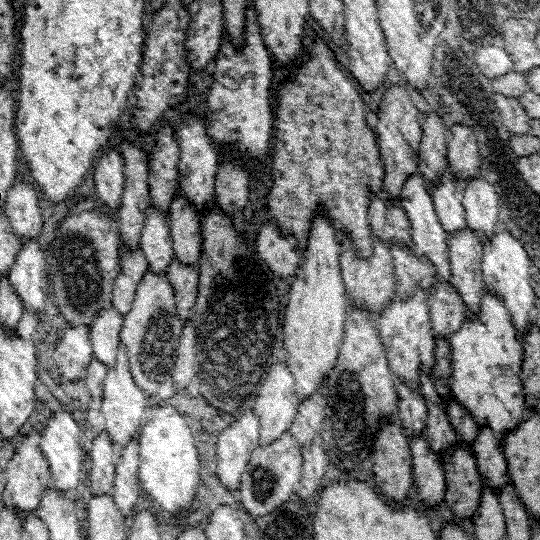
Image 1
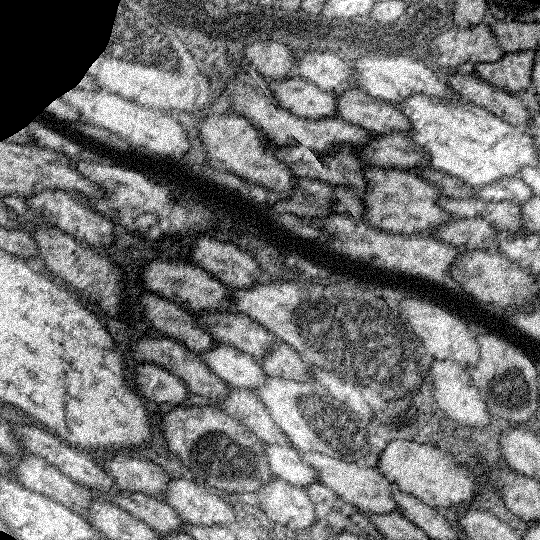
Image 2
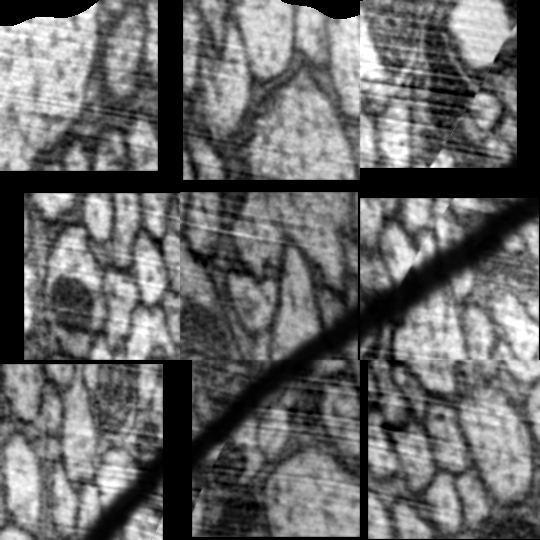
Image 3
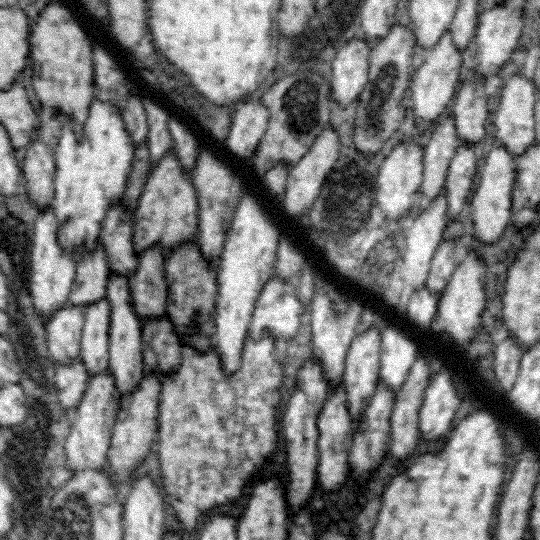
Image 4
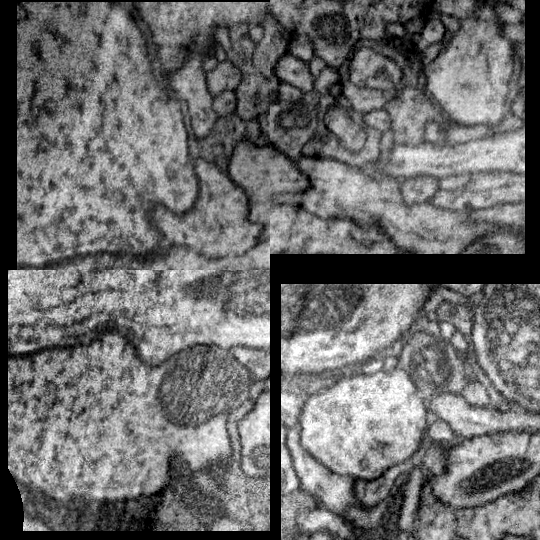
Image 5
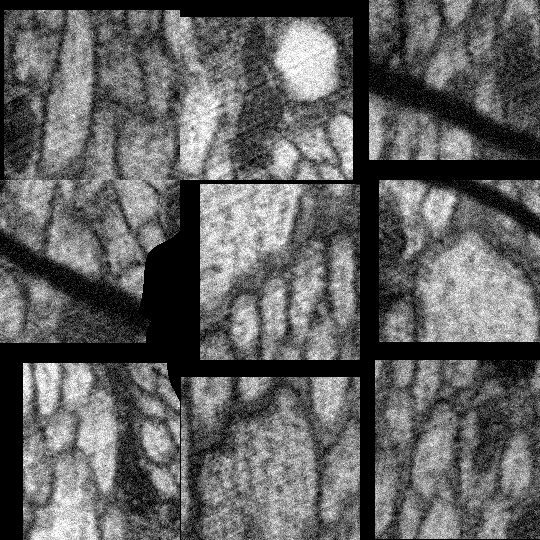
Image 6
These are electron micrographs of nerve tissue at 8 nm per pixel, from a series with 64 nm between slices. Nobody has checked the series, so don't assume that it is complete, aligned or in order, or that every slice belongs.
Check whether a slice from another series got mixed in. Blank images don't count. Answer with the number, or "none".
5

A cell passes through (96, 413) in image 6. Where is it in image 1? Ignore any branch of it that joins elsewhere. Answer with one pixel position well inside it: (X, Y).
(506, 264)

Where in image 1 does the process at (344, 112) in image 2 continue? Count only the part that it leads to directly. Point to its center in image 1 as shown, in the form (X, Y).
(465, 250)

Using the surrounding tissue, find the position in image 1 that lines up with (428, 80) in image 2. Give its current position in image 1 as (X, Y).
(519, 286)

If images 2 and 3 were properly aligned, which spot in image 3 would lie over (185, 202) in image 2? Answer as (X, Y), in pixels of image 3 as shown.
(245, 160)

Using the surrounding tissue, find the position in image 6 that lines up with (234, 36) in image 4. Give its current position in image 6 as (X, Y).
(457, 305)

